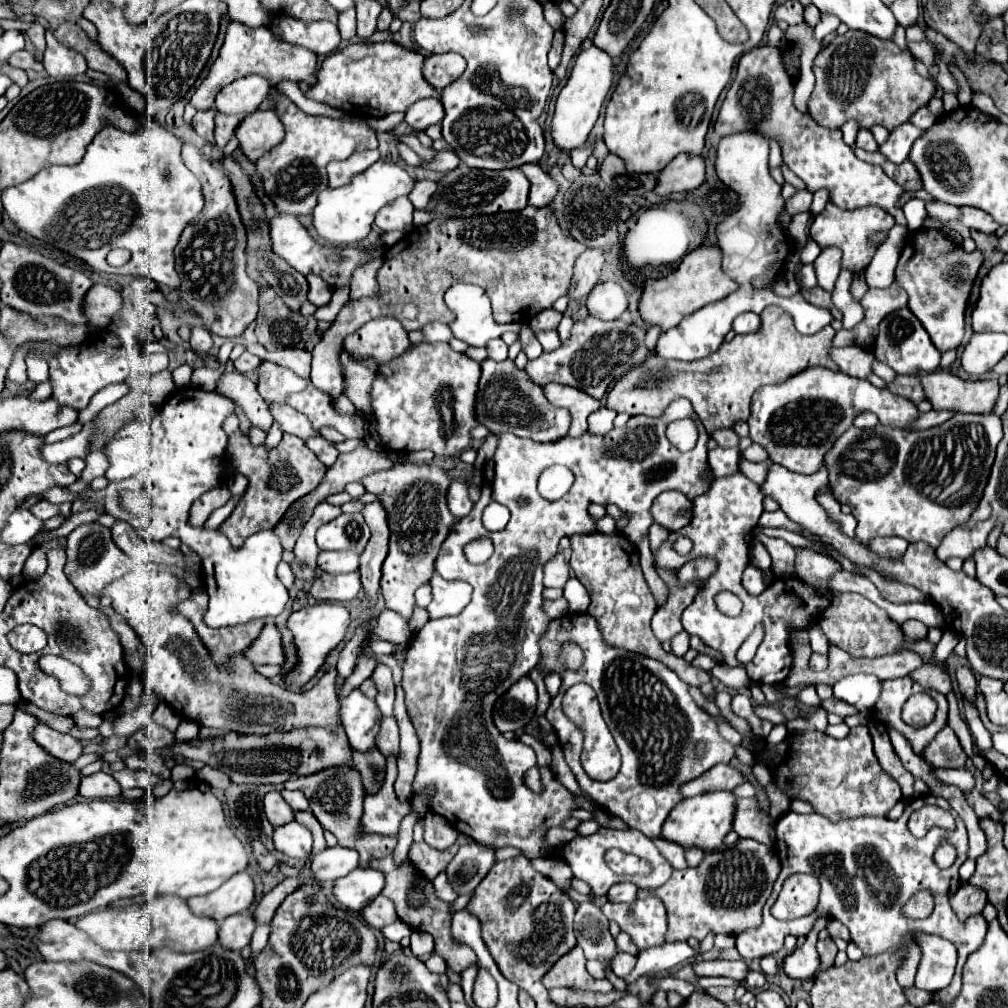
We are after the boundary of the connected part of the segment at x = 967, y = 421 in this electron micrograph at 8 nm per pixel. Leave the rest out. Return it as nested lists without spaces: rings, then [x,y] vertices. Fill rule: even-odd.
[[[955,413],[943,425],[935,427],[935,441],[929,441],[925,431],[891,429],[881,423],[869,429],[857,429],[853,425],[835,441],[831,453],[823,459],[823,467],[829,471],[829,487],[835,499],[841,505],[849,505],[859,523],[857,539],[869,543],[871,537],[897,535],[907,541],[925,541],[937,547],[953,527],[967,523],[967,517],[971,517],[975,505],[979,505],[1001,439],[1003,429],[997,415]],[[935,445],[943,445],[939,447],[939,461],[935,461]]]

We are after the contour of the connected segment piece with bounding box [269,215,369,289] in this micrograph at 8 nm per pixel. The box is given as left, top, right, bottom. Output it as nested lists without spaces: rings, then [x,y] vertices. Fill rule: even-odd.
[[[277,215],[269,221],[269,235],[271,235],[271,247],[273,247],[273,253],[279,255],[281,259],[285,259],[293,269],[297,269],[299,273],[303,275],[309,275],[309,273],[315,273],[319,277],[323,277],[333,289],[339,289],[343,285],[349,285],[349,279],[353,275],[353,271],[367,263],[369,259],[365,257],[365,249],[361,247],[347,247],[347,251],[331,251],[329,247],[323,247],[319,245],[307,231],[305,227],[299,223],[297,217],[291,217],[291,215]],[[327,255],[339,255],[341,261],[331,261]]]

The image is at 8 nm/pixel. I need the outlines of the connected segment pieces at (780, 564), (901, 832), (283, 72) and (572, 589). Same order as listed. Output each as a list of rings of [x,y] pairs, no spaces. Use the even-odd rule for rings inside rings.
[[[763,533],[755,535],[757,541],[761,541],[765,545],[765,549],[769,551],[771,559],[773,559],[773,573],[775,577],[783,577],[783,575],[795,575],[793,571],[793,561],[795,561],[795,549],[785,541],[785,539],[773,539],[767,537]]]
[[[917,797],[907,805],[905,813],[901,819],[891,821],[887,817],[857,817],[857,819],[845,819],[845,821],[829,821],[823,815],[809,813],[785,813],[777,825],[775,825],[775,855],[781,861],[781,873],[773,885],[773,893],[767,899],[763,907],[763,925],[757,929],[745,929],[743,933],[735,935],[735,945],[739,939],[737,951],[745,959],[757,959],[771,955],[783,947],[785,935],[809,935],[817,923],[819,917],[825,919],[837,919],[841,921],[849,933],[851,941],[863,951],[863,955],[881,955],[881,953],[891,953],[891,949],[905,947],[905,959],[901,961],[897,975],[915,975],[919,959],[921,959],[921,949],[919,945],[911,943],[907,945],[907,937],[913,931],[923,931],[923,933],[933,933],[943,939],[949,939],[957,947],[957,966],[949,987],[935,993],[935,1003],[949,1005],[951,999],[955,999],[962,987],[961,969],[965,965],[965,959],[969,953],[981,947],[985,933],[987,933],[987,921],[983,915],[969,917],[969,921],[961,923],[957,921],[949,897],[951,893],[957,891],[961,885],[959,881],[959,868],[965,861],[965,853],[969,849],[967,845],[967,831],[961,821],[961,817],[951,809],[951,805],[941,799],[941,797]],[[923,805],[937,805],[945,811],[949,811],[955,821],[957,821],[957,831],[947,833],[943,829],[937,829],[927,833],[923,839],[915,839],[909,829],[907,829],[907,819],[913,811],[921,809]],[[943,839],[949,839],[949,843],[957,851],[957,859],[949,869],[939,869],[937,863],[933,861],[935,849],[941,845]],[[793,873],[811,873],[819,877],[821,881],[821,905],[811,913],[811,917],[795,919],[795,921],[779,921],[775,919],[769,909],[775,903],[783,881],[793,875]],[[921,889],[929,889],[935,899],[933,913],[925,919],[909,919],[903,917],[903,905]]]
[[[229,21],[227,37],[225,37],[225,43],[221,47],[221,53],[219,53],[217,61],[213,63],[213,67],[209,69],[209,75],[205,77],[205,81],[193,93],[191,105],[197,111],[211,109],[215,103],[215,95],[225,85],[233,83],[239,77],[245,77],[247,73],[259,73],[261,77],[267,77],[267,81],[271,81],[271,87],[275,87],[281,81],[295,81],[295,83],[307,81],[315,73],[315,69],[317,69],[317,55],[311,53],[309,49],[289,45],[289,43],[277,39],[267,27],[249,29],[245,25]]]
[[[571,577],[571,579],[567,581],[567,585],[563,587],[563,597],[567,599],[569,609],[571,609],[573,613],[587,611],[587,607],[589,607],[589,595],[587,595],[585,587],[581,585],[581,581],[575,579],[575,577]]]

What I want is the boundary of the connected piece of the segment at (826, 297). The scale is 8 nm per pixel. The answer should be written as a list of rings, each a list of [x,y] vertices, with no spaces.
[[[801,289],[801,295],[805,297],[805,301],[809,301],[811,305],[817,305],[817,307],[823,307],[827,309],[835,319],[841,319],[841,311],[835,309],[835,305],[831,303],[831,293],[827,293],[825,289]]]

